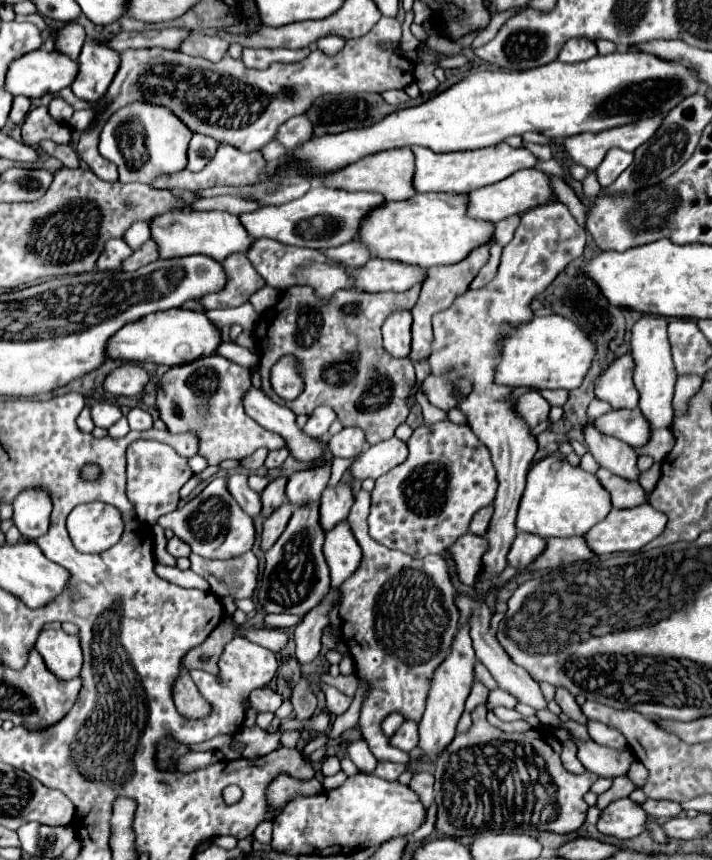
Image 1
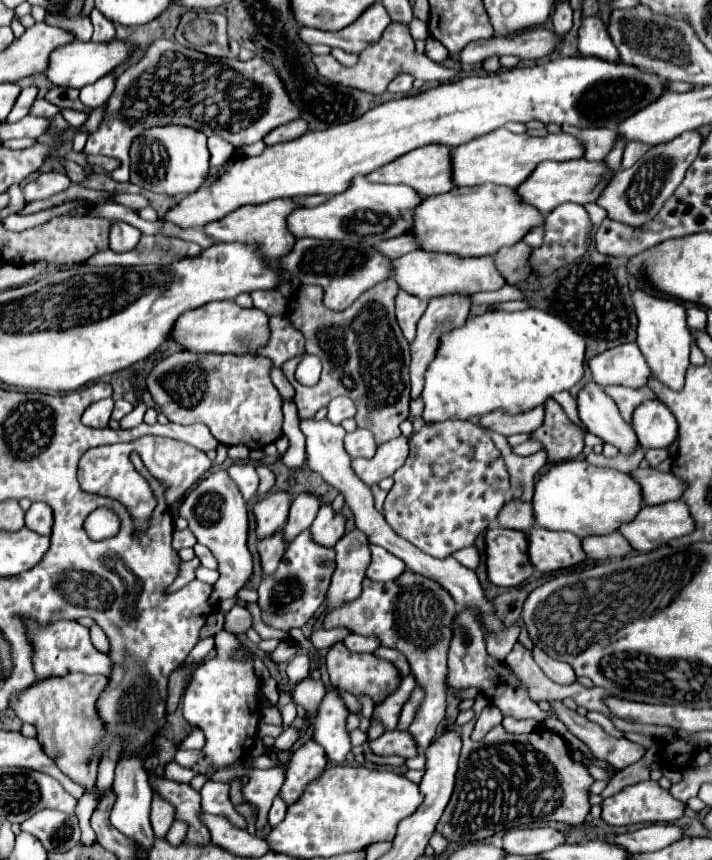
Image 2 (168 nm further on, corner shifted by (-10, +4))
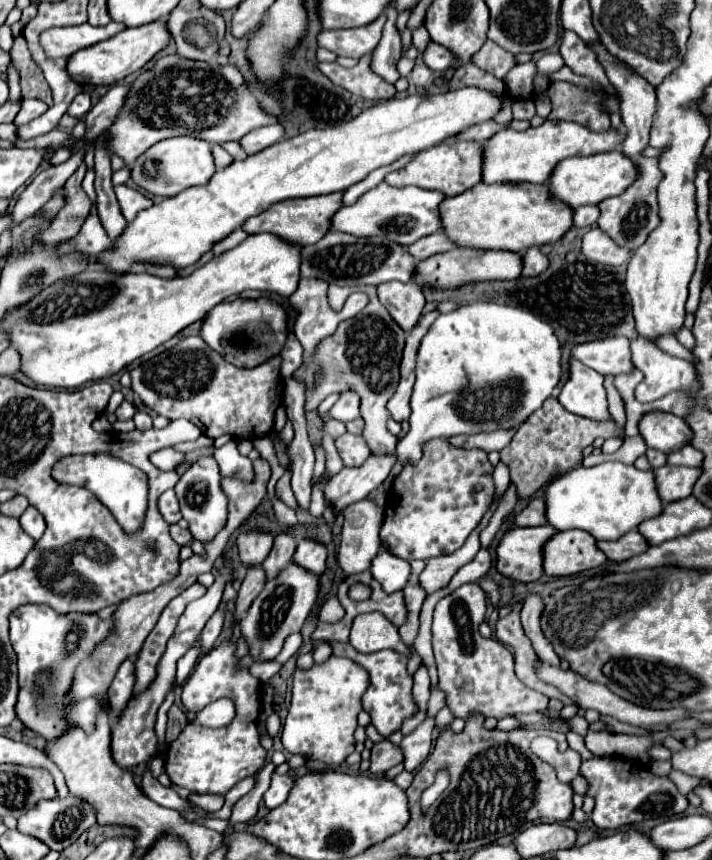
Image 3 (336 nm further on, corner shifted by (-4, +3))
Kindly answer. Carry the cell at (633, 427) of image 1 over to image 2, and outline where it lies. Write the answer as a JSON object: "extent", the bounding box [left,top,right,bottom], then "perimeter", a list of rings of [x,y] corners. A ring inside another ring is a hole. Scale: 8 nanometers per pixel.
{"extent":[632,401,678,449],"perimeter":[[[644,401],[636,409],[632,425],[644,449],[670,447],[678,439],[676,417],[662,401]]]}

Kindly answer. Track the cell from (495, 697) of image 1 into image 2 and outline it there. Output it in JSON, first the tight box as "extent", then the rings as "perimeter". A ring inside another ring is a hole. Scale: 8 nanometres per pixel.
{"extent":[472,705,503,741],"perimeter":[[[488,705],[482,715],[478,717],[476,721],[476,727],[474,727],[474,733],[472,733],[472,739],[474,741],[482,741],[482,737],[486,735],[493,727],[501,724],[503,715],[499,709],[496,709],[494,705]]]}

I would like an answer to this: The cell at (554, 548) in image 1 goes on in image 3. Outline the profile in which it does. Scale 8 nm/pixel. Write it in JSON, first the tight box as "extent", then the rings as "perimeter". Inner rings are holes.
{"extent":[596,530,648,562],"perimeter":[[[632,530],[630,534],[624,534],[618,540],[608,540],[608,542],[598,542],[596,544],[608,560],[612,562],[624,562],[636,554],[642,554],[644,550],[648,550],[646,540],[638,534],[638,530]]]}

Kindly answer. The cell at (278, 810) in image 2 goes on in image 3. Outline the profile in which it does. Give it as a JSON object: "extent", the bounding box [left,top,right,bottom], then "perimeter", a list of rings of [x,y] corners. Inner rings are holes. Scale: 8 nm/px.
{"extent":[264,774,292,810],"perimeter":[[[272,774],[272,784],[270,788],[266,790],[264,794],[264,804],[268,810],[274,810],[278,808],[286,798],[288,798],[288,792],[292,788],[292,780],[288,776],[278,776],[278,774]]]}

